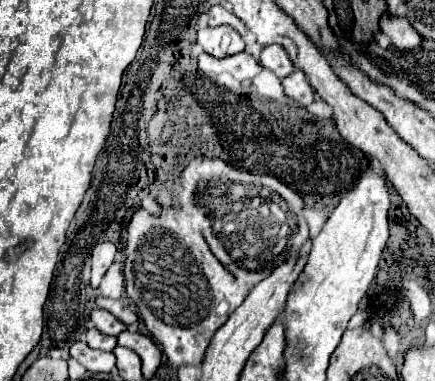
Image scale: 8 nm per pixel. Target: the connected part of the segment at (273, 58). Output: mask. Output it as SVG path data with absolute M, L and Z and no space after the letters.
M272 44L272 46L266 46L262 50L262 56L258 60L262 66L266 66L268 70L272 70L278 78L286 78L288 74L294 72L294 64L290 60L290 56L286 54L286 50L278 44Z

